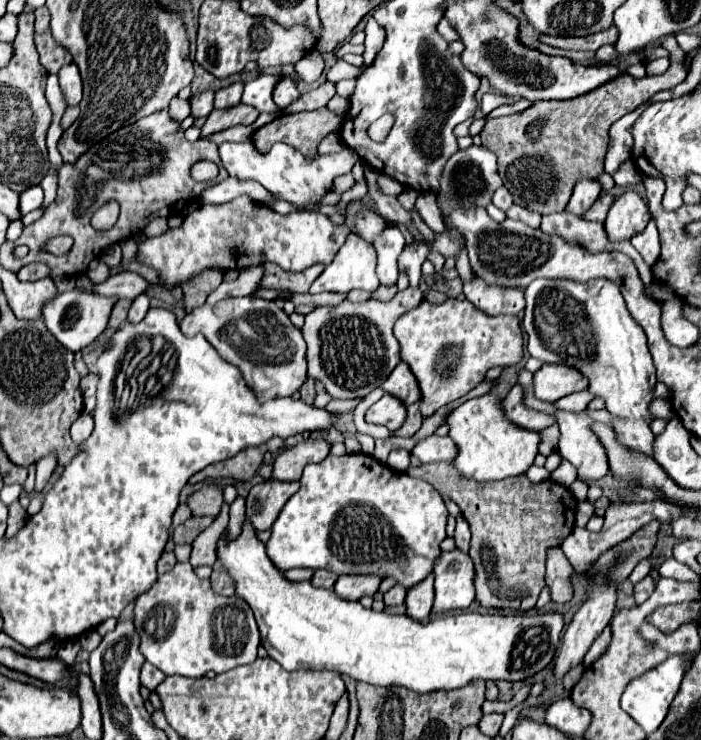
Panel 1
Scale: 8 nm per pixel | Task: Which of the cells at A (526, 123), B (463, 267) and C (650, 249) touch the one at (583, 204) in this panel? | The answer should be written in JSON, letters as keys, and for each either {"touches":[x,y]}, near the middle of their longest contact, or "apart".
{"A":{"touches":[574,187]},"B":"apart","C":"apart"}

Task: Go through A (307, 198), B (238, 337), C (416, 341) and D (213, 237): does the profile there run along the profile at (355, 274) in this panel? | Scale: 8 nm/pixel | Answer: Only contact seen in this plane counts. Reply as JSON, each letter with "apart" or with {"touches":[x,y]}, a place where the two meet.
{"A":"apart","B":"apart","C":"apart","D":{"touches":[338,250]}}

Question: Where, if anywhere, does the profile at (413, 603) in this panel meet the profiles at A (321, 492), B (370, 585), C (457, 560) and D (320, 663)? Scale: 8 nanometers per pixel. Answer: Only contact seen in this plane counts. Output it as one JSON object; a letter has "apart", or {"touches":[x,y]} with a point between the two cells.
{"A":{"touches":[420,581]},"B":"apart","C":{"touches":[433,594]},"D":{"touches":[418,620]}}

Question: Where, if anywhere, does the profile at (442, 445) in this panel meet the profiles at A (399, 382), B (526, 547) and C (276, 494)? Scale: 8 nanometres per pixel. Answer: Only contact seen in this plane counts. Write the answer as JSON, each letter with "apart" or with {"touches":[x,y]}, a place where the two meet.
{"A":"apart","B":{"touches":[437,461]},"C":"apart"}

